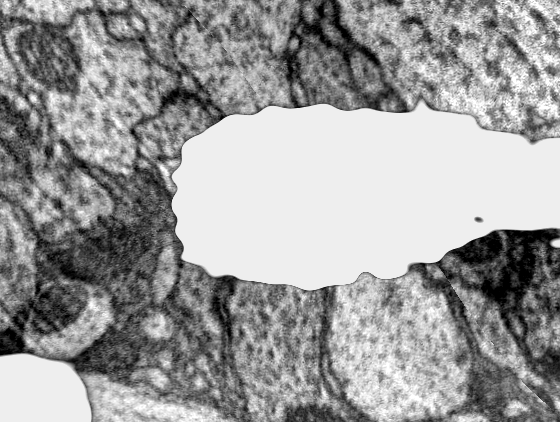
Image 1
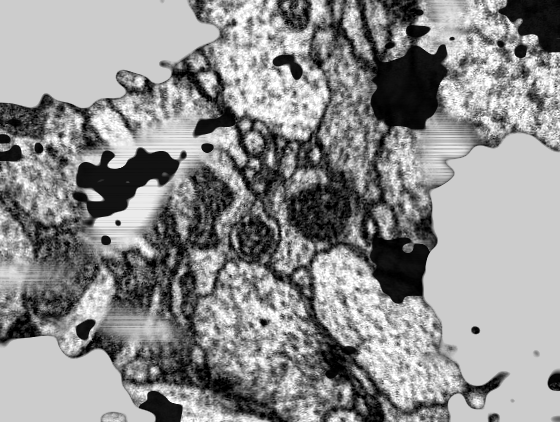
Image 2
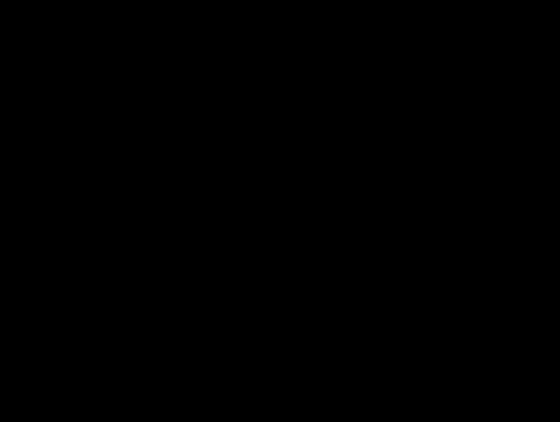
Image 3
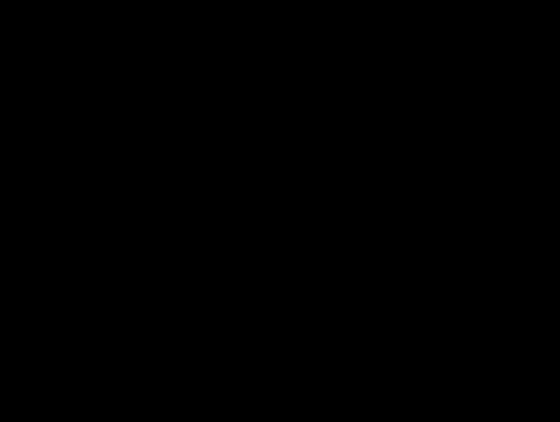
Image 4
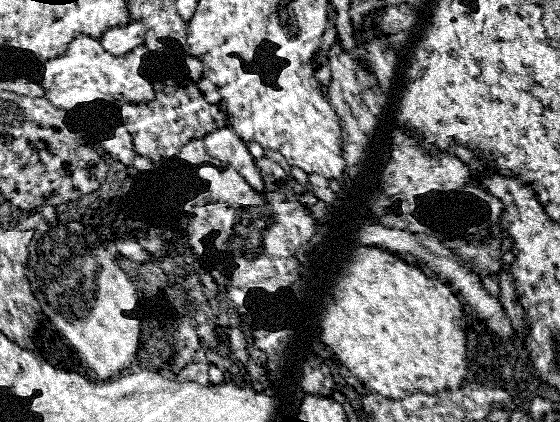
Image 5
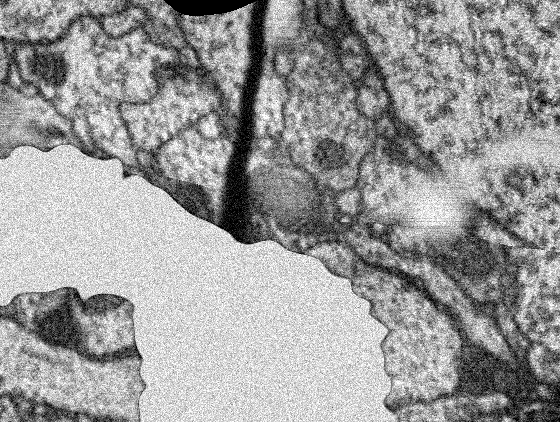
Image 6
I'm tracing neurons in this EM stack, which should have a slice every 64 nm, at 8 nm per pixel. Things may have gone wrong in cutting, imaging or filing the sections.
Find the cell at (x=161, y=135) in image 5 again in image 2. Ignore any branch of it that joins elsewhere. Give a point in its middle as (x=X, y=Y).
(x=160, y=119)

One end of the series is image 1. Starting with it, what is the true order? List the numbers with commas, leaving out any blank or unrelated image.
1, 6, 5, 2

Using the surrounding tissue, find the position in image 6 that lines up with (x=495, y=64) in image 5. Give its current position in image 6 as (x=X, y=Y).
(x=507, y=61)

